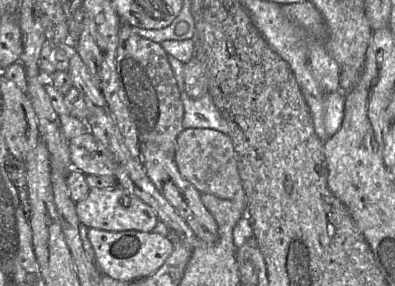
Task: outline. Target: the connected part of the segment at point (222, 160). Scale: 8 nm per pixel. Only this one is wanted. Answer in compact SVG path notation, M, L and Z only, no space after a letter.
M184 128L177 137L173 158L179 173L201 194L213 194L233 201L243 207L243 216L246 217L246 194L228 134L210 128Z

